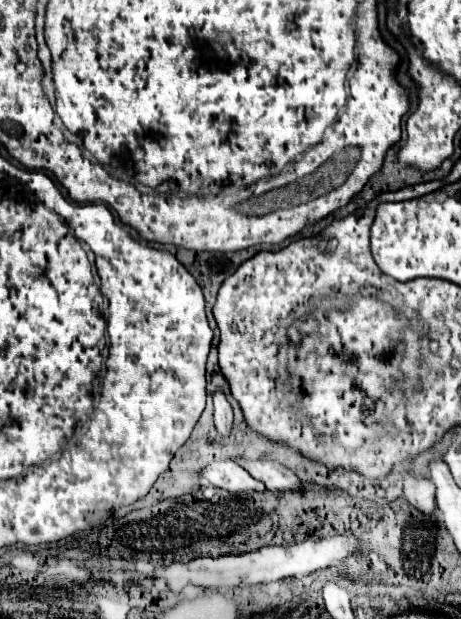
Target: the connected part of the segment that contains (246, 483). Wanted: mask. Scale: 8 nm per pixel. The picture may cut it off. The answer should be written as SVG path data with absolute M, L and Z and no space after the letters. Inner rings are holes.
M214 460L204 470L200 470L200 476L206 478L210 484L232 492L232 494L246 494L246 492L262 492L264 484L254 480L242 466L238 466L232 460Z

